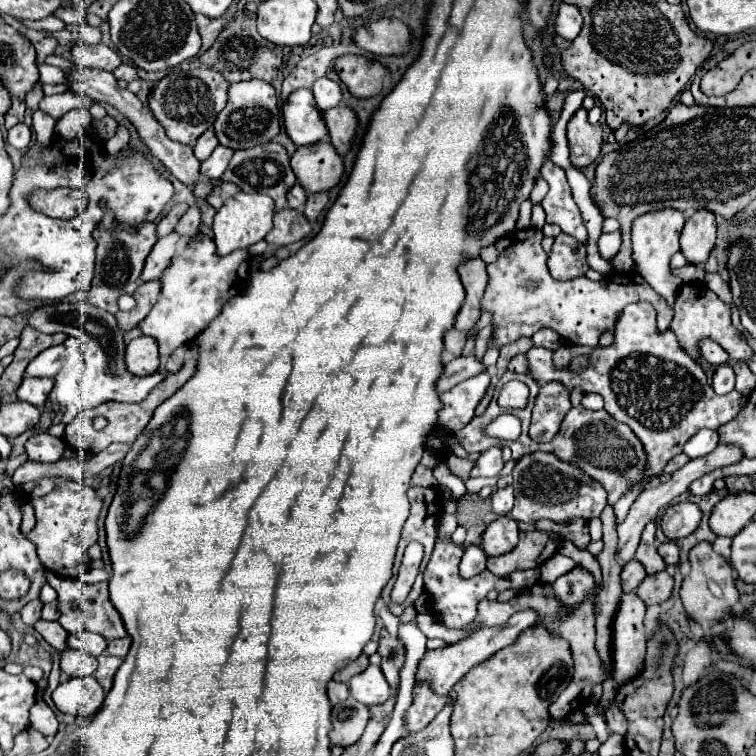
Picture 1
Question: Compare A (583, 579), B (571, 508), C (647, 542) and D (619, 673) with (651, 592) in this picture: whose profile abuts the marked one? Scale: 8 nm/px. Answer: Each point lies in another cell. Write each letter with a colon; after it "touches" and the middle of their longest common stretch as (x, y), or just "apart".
A: apart
B: apart
C: touches (656, 572)
D: touches (640, 599)

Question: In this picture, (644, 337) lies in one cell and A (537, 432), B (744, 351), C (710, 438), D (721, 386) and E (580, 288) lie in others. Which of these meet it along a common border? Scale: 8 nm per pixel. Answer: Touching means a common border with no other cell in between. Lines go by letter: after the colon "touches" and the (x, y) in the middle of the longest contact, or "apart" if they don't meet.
A: touches (557, 382)
B: touches (681, 346)
C: touches (695, 434)
D: touches (715, 391)
E: touches (641, 301)

